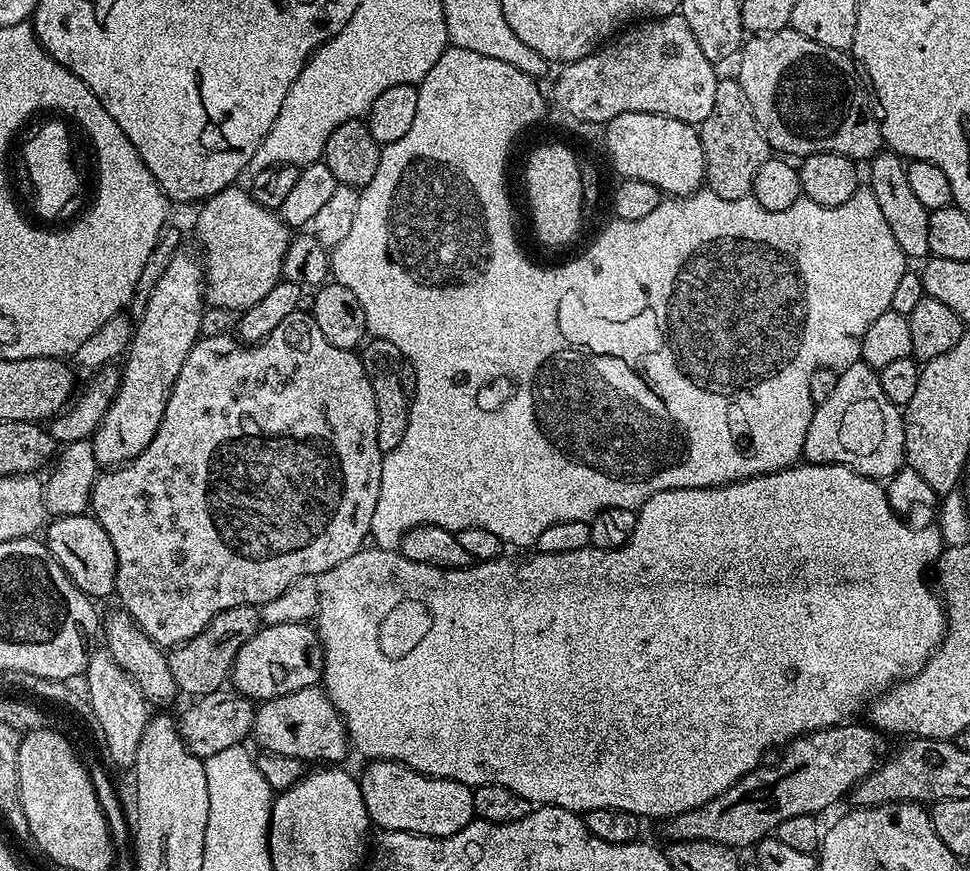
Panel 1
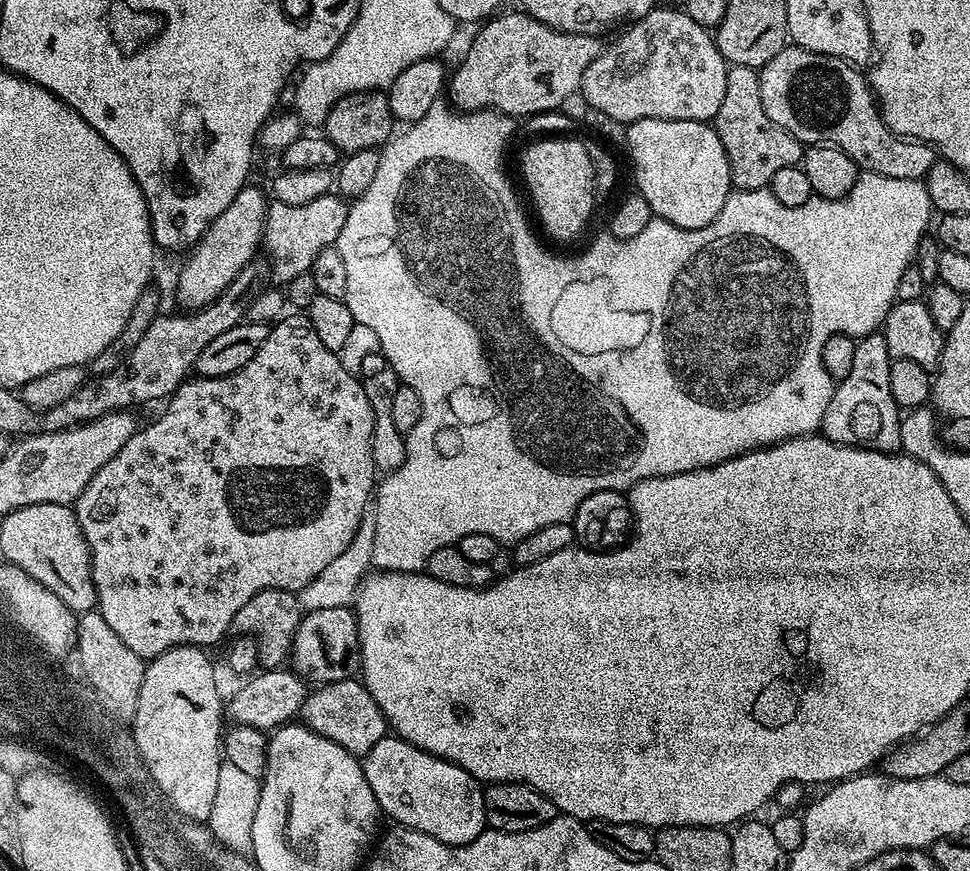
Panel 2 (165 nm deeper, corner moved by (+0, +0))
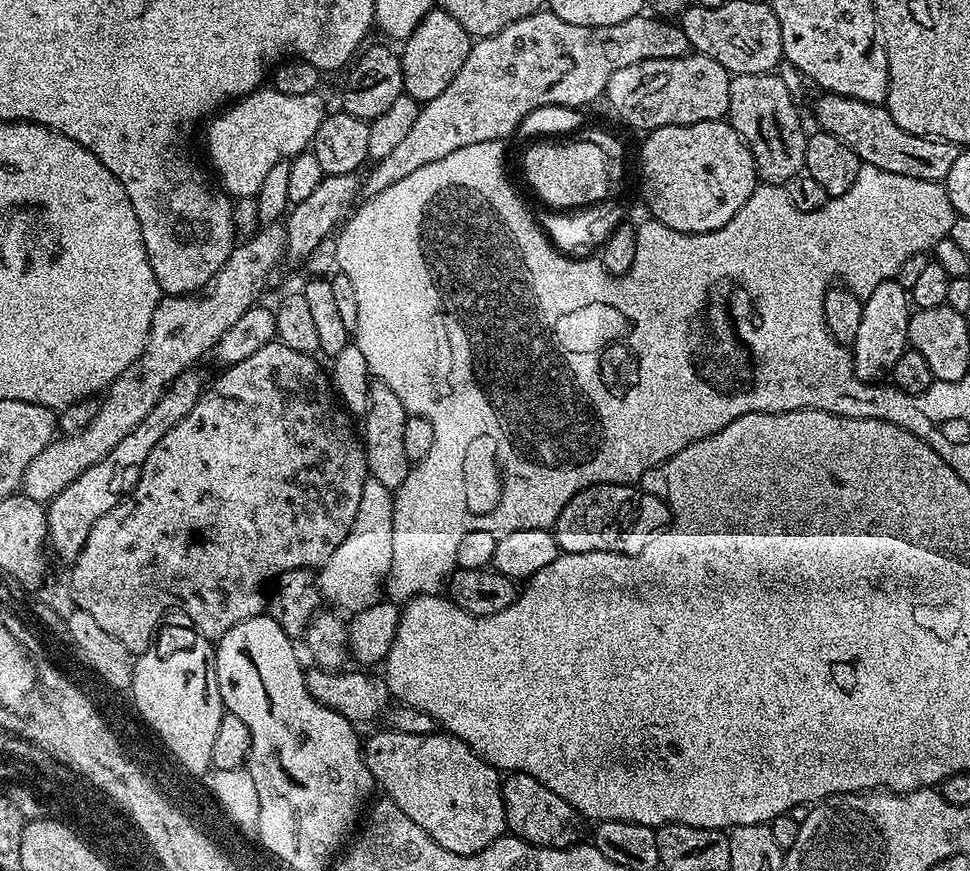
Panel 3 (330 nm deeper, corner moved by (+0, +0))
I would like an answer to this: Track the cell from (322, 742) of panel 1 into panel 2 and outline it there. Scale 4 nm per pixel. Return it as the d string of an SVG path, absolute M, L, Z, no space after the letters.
M356 678L313 687L304 700L302 720L310 730L322 734L322 738L338 742L342 750L357 758L363 758L370 746L382 742L382 738L390 732L388 720L378 702L374 702L367 686Z

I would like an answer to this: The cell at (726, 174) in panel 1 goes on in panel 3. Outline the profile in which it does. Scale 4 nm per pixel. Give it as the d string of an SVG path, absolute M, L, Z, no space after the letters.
M763 72L732 76L726 120L744 139L756 163L757 177L765 184L783 186L790 178L801 175L808 136L796 104L797 97L786 90L786 82L782 82L779 74Z

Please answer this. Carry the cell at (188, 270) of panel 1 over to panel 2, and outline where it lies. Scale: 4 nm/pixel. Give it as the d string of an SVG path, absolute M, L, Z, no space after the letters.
M245 186L243 190L210 222L206 234L198 243L192 245L183 257L184 265L180 268L180 277L176 280L176 300L181 309L195 310L212 304L238 278L243 268L253 263L256 247L261 247L264 238L264 223L268 221L269 197L260 188Z

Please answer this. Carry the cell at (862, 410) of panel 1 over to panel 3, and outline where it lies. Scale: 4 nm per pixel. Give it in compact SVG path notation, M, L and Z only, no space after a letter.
M893 278L884 280L864 300L862 322L858 326L858 338L850 345L854 370L858 378L869 382L879 381L880 375L887 373L902 358L909 347L908 317L910 315L910 292Z

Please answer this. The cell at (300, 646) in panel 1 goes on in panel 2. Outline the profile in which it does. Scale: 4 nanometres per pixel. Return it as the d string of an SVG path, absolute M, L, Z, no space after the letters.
M347 607L304 612L292 640L290 664L305 681L317 685L353 679L360 672L360 635L355 611Z

